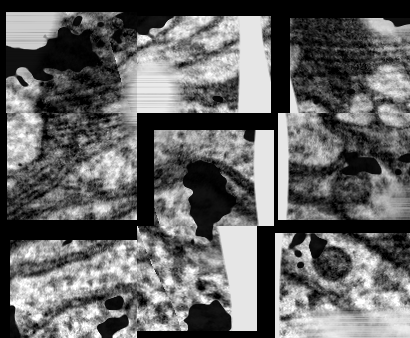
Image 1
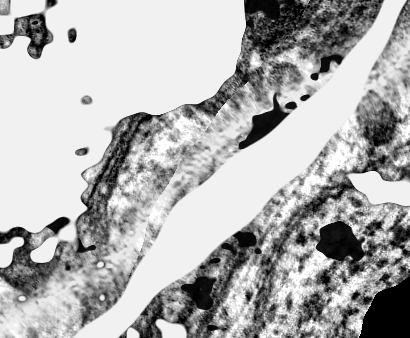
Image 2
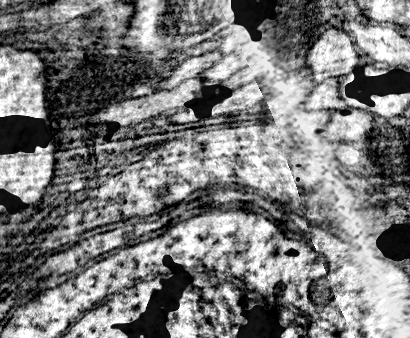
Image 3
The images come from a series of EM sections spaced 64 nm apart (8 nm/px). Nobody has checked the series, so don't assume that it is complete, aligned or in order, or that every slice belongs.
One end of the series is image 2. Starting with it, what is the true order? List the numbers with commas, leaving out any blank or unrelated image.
2, 3, 1

